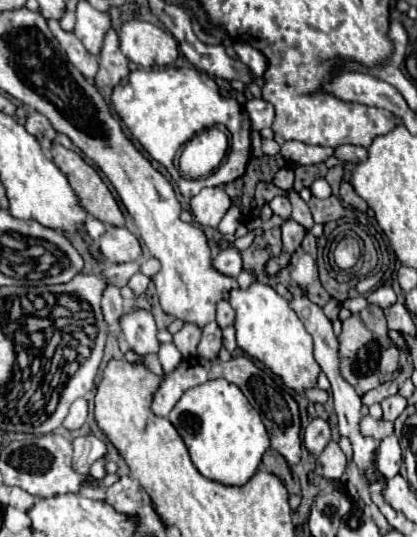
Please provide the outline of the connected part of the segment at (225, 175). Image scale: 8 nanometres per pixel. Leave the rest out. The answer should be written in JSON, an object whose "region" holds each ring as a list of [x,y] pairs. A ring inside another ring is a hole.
{"region":[[[163,67],[163,69],[151,69],[151,71],[145,71],[145,69],[133,69],[119,85],[117,89],[113,87],[113,93],[111,93],[111,103],[117,111],[117,115],[121,117],[121,121],[127,125],[129,133],[133,135],[133,139],[137,139],[141,143],[141,147],[155,159],[159,161],[163,167],[167,167],[167,171],[171,173],[173,181],[177,183],[179,191],[183,197],[193,197],[197,195],[203,187],[217,187],[217,185],[225,185],[229,181],[235,181],[237,177],[241,177],[245,173],[245,167],[251,159],[251,121],[249,121],[249,115],[247,111],[235,101],[235,99],[223,99],[219,95],[219,87],[217,83],[203,71],[195,69],[195,67]],[[213,125],[225,125],[227,131],[231,133],[231,163],[223,163],[219,167],[219,179],[187,179],[183,177],[175,165],[173,165],[173,159],[175,159],[175,153],[177,149],[187,143],[197,131],[203,131],[207,127],[213,127]]]}

